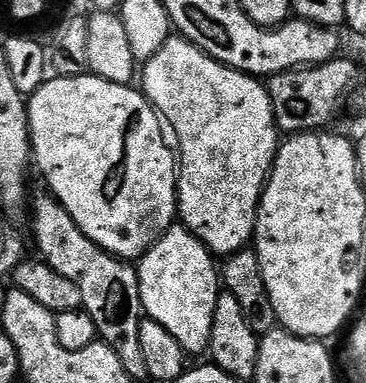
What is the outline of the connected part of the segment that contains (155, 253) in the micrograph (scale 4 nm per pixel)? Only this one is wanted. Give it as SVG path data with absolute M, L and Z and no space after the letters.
M171 226L136 264L143 313L149 319L160 322L160 326L164 326L164 330L168 330L168 334L172 334L172 338L176 338L176 342L180 342L182 349L191 357L201 352L203 355L209 349L212 338L212 318L220 295L220 272L216 264L214 268L214 263L216 260L212 253L187 228Z

